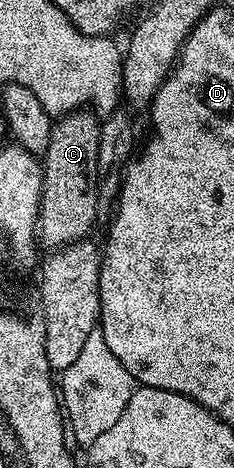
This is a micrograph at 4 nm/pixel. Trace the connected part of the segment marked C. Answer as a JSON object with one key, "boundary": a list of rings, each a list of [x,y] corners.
{"boundary":[[[87,109],[71,111],[67,115],[54,120],[49,145],[41,159],[43,164],[43,192],[39,202],[39,226],[37,228],[38,242],[42,246],[44,243],[47,249],[67,247],[71,243],[86,240],[90,236],[87,234],[90,233],[95,219],[100,218],[97,209],[97,185],[99,184],[97,153],[100,122],[100,116]]]}

